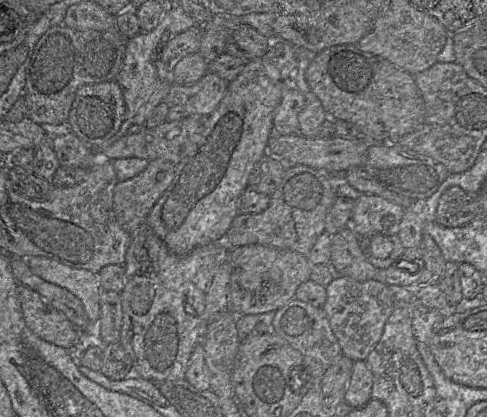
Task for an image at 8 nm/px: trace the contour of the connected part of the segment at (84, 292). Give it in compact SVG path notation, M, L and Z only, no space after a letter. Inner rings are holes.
M30 256L26 261L34 274L67 289L82 302L89 323L81 334L94 333L100 319L102 291L98 273L73 268L44 256Z

